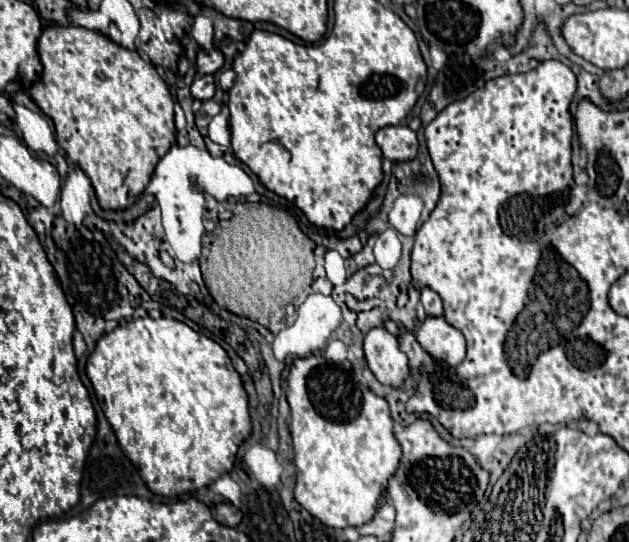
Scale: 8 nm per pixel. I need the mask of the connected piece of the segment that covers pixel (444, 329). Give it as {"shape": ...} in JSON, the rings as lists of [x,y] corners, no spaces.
{"shape":[[[426,317],[416,331],[418,343],[434,361],[456,367],[466,357],[464,335],[446,323],[444,317]]]}

